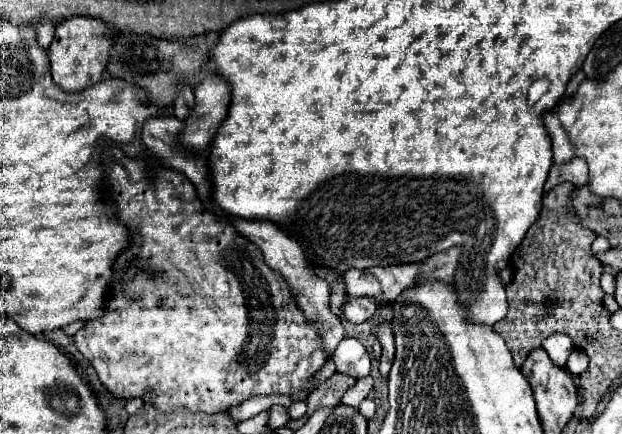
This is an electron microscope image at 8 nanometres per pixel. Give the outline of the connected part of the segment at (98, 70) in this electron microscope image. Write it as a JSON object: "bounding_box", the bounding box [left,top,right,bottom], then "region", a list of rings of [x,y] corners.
{"bounding_box":[49,16,117,92],"region":[[[71,16],[67,20],[61,20],[57,24],[55,38],[49,46],[49,58],[51,58],[51,74],[57,86],[61,86],[65,92],[79,92],[85,86],[91,86],[101,80],[103,70],[109,60],[109,52],[113,46],[117,32],[113,26],[89,18],[89,16]]]}

